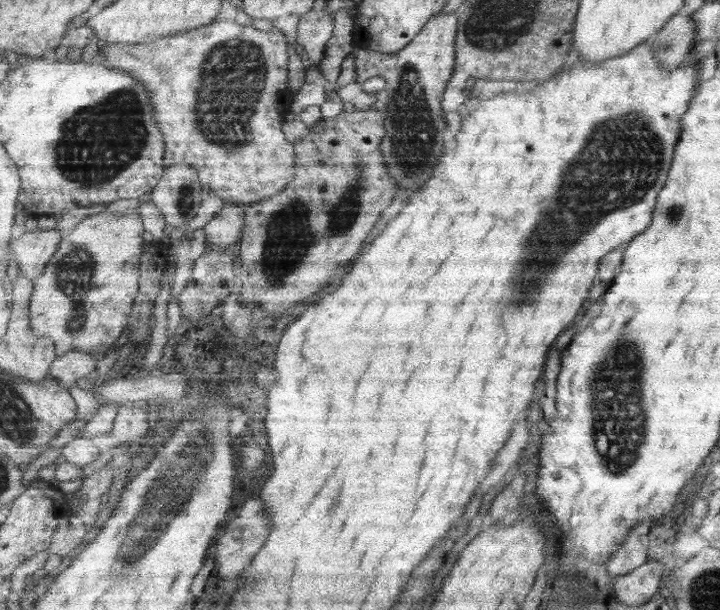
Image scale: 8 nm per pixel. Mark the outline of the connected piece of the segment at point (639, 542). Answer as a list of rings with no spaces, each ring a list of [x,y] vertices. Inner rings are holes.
[[[634,529],[628,531],[628,537],[618,547],[616,553],[610,555],[604,566],[611,577],[618,577],[632,572],[635,568],[642,566],[648,560],[648,550],[644,539]]]

